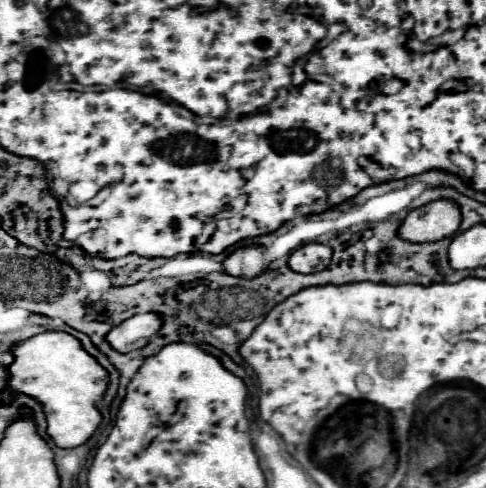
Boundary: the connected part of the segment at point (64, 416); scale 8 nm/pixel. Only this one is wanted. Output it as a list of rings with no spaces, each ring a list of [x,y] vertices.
[[[46,330],[14,346],[14,358],[8,380],[10,392],[30,394],[44,404],[48,418],[46,432],[58,448],[82,446],[102,422],[98,404],[108,390],[108,370],[84,350],[78,338],[54,330]]]

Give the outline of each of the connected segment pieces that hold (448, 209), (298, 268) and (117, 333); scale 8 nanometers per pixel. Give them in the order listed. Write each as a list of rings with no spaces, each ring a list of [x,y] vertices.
[[[438,198],[412,210],[402,222],[398,234],[410,242],[436,242],[452,236],[462,222],[460,206],[454,200]]]
[[[310,242],[306,246],[300,246],[288,260],[288,266],[294,270],[294,272],[300,272],[300,274],[312,274],[312,272],[320,272],[324,270],[330,260],[332,260],[332,254],[334,250],[326,244],[320,244],[320,242]]]
[[[154,312],[138,314],[118,324],[118,328],[112,328],[108,334],[108,342],[118,352],[132,352],[144,348],[160,332],[160,328],[162,328],[160,314]]]

